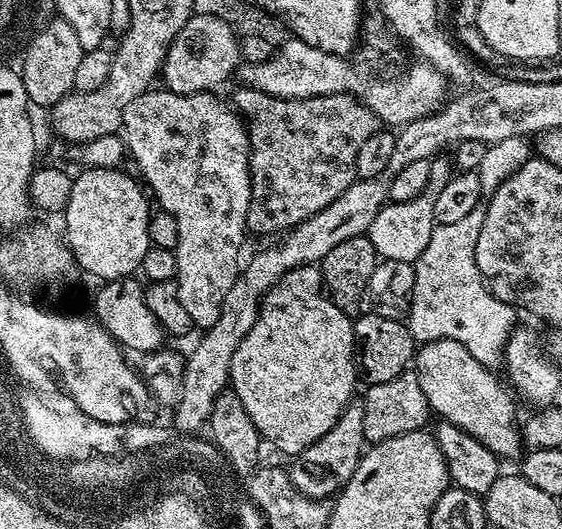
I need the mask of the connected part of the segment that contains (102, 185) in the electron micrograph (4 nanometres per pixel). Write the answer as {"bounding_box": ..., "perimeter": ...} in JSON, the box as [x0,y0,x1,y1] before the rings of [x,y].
{"bounding_box":[65,168,152,282],"perimeter":[[[84,168],[82,172],[73,180],[65,214],[65,240],[71,254],[84,274],[92,273],[100,282],[130,277],[139,269],[141,259],[145,259],[145,251],[152,246],[149,239],[152,210],[147,209],[148,194],[138,180],[126,177],[119,169]]]}

